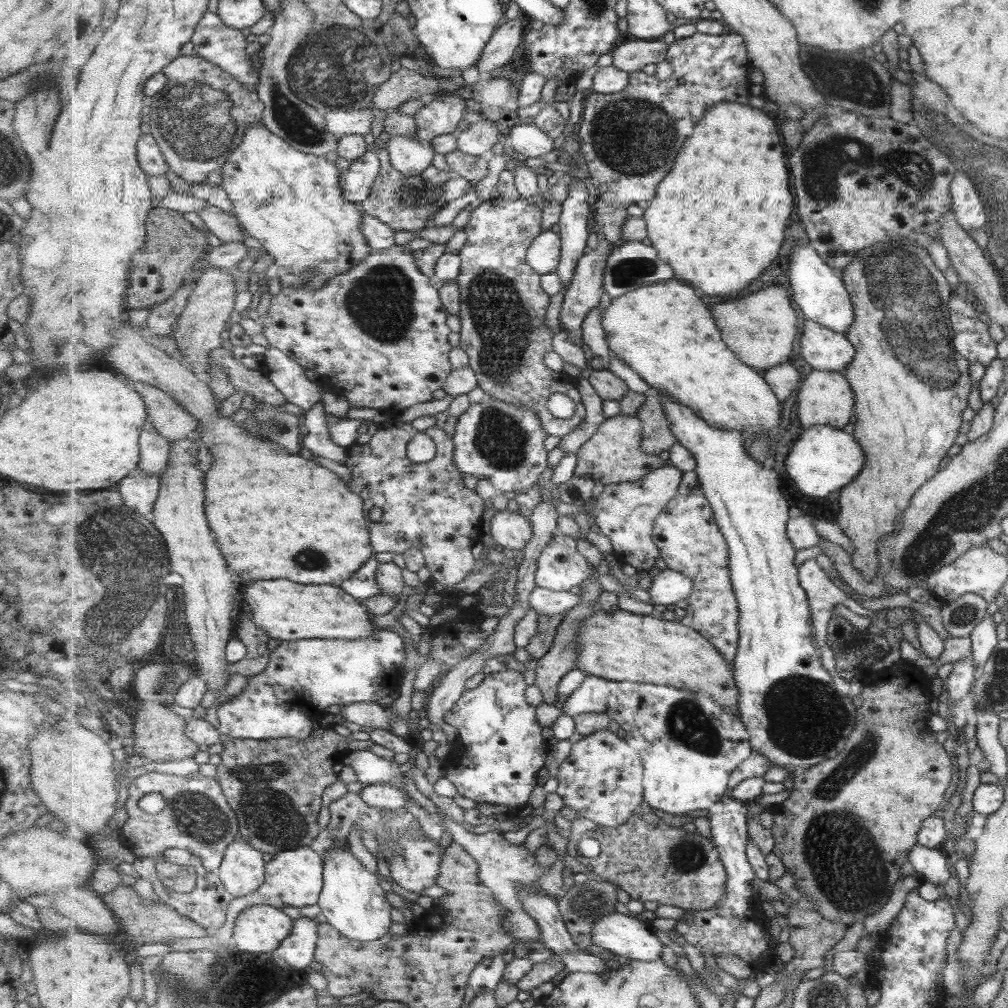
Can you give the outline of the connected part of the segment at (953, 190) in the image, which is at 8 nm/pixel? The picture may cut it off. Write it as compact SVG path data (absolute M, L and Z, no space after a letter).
M956 169L954 178L950 182L951 210L959 227L967 234L986 225L989 212L983 202L973 179L965 170Z

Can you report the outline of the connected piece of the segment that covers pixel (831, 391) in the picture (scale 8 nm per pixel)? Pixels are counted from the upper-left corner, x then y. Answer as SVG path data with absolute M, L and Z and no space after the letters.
M812 371L802 381L798 390L797 417L803 429L823 424L844 429L853 418L856 398L849 379L845 373L835 371Z

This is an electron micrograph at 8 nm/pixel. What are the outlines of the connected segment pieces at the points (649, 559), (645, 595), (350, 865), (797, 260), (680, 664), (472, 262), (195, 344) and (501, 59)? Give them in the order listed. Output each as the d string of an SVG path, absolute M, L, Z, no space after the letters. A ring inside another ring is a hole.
M668 463L667 466L653 470L639 481L606 485L603 492L592 502L592 520L602 533L611 539L614 548L613 555L619 558L621 564L630 565L638 571L649 571L657 566L657 560L662 558L662 551L659 550L655 542L656 520L667 508L667 505L678 496L683 475L682 470Z
M555 531L551 537L550 543L543 549L543 552L537 559L537 574L535 574L535 581L537 586L541 586L541 589L548 589L551 591L564 591L568 592L573 586L580 586L583 582L587 582L589 578L597 578L603 588L608 592L619 594L619 592L631 592L635 600L645 602L653 605L653 598L649 591L645 591L637 586L637 589L627 589L627 586L623 585L615 576L609 574L600 576L597 570L587 562L587 558L579 554L577 550L578 542L571 536L566 536L561 531Z
M333 844L326 851L324 869L324 887L320 894L318 906L327 922L331 923L341 934L361 942L371 942L385 937L393 924L391 910L393 906L387 901L385 890L379 884L379 877L369 872L361 864L347 844Z
M811 245L797 246L797 248L799 250L795 250L793 256L791 256L789 282L792 286L792 297L801 310L801 315L805 319L826 326L829 330L834 330L839 334L846 334L854 325L856 316L854 302L850 291L846 289L843 274L831 268L819 256L818 250L815 250Z
M598 608L593 617L581 622L577 652L577 668L586 670L590 675L608 681L659 683L704 692L719 706L742 717L734 663L728 661L707 638L693 628L683 626L679 620L660 620L655 614L642 616L622 609L609 614Z
M501 196L481 203L472 211L472 218L465 232L468 241L459 251L462 258L461 274L457 277L460 286L461 320L459 346L467 352L470 366L475 370L479 387L497 400L513 406L526 406L536 412L541 419L543 430L551 436L564 437L571 434L586 419L587 409L579 392L577 380L564 373L556 373L547 368L545 356L554 351L553 330L545 326L547 308L551 304L551 295L542 287L542 274L539 274L527 262L527 253L535 239L543 230L543 209L537 206L537 199L508 201ZM563 393L577 403L572 419L561 420L549 410L548 402L552 394Z
M210 265L196 280L196 287L177 321L178 328L173 336L183 350L183 362L190 366L197 376L205 377L207 374L210 352L226 345L223 341L223 332L227 330L227 322L235 312L235 296L235 275L222 268Z
M520 14L501 23L483 51L482 61L477 65L480 73L489 73L501 66L503 68L513 58L513 54L522 49L525 32L521 22L524 18L526 17Z

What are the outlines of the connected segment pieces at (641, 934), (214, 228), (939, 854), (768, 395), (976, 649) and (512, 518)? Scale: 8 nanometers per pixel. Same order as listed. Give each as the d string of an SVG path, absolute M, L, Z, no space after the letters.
M618 912L598 920L593 934L595 945L630 960L657 961L665 950L663 942L647 922Z
M208 205L198 213L207 229L222 242L245 242L243 226L238 218L230 212Z
M917 842L909 851L909 862L923 882L936 885L939 889L952 876L953 869L948 867L950 861L944 856L944 849L927 849Z
M667 280L667 282L659 282L655 286L644 286L621 296L619 298L612 299L612 305L604 312L602 321L607 331L607 340L611 350L616 355L619 355L623 362L627 362L633 370L637 371L654 389L659 391L659 394L669 395L679 402L685 403L690 406L699 416L703 417L711 426L718 427L719 430L738 430L744 433L746 436L753 434L769 434L776 433L777 426L781 426L781 416L783 416L783 408L781 402L775 391L771 388L770 383L766 381L764 376L761 376L759 372L756 372L754 368L747 366L743 360L739 360L740 356L737 356L733 350L729 350L729 346L723 342L721 338L721 332L713 320L713 314L711 310L707 308L707 304L697 296L697 292L691 288L691 286L685 286L683 282L679 280Z
M986 614L985 618L970 633L968 638L970 640L969 659L977 671L986 663L998 642L995 628L992 616Z
M497 511L491 519L491 534L497 544L516 554L533 538L534 529L519 511Z

